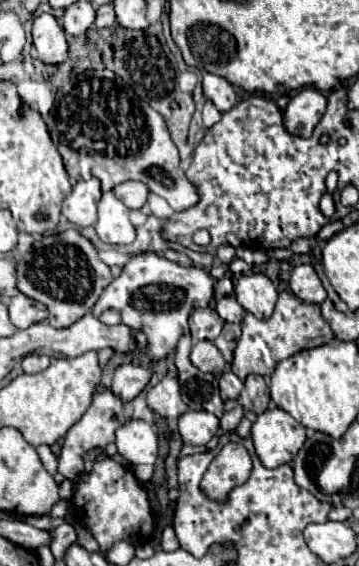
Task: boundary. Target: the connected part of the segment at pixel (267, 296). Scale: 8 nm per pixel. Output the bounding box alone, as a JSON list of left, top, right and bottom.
[236,273,278,319]

